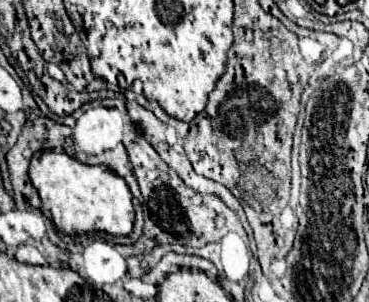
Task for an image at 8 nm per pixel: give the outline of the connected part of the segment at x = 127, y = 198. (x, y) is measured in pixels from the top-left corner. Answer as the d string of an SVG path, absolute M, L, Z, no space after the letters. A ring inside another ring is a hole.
M38 151L30 161L30 181L42 205L50 209L54 225L68 235L106 231L130 235L134 223L134 203L126 181L106 165L84 165L64 151Z

